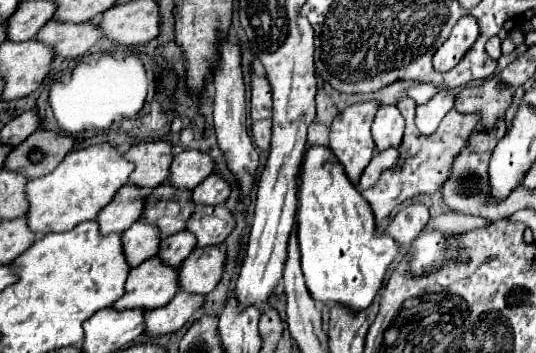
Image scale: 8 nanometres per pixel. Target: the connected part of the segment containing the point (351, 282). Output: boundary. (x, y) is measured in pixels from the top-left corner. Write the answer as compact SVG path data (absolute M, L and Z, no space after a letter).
M314 145L304 157L302 175L300 175L300 207L298 215L298 241L302 251L302 267L306 287L314 301L336 303L350 311L362 311L372 305L376 293L384 285L386 273L392 267L396 255L400 253L400 245L384 233L376 231L376 219L368 205L368 201L356 191L356 187L348 181L344 167L328 147Z

